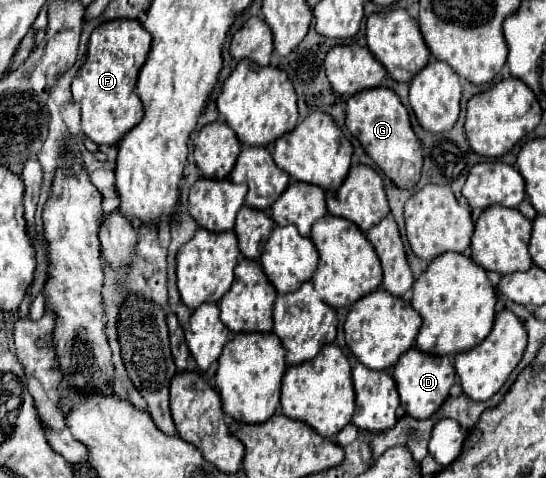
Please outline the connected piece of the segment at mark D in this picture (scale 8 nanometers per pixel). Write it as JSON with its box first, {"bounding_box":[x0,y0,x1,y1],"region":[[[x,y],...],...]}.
{"bounding_box":[393,348,455,420],"region":[[[411,348],[395,364],[393,378],[397,382],[401,406],[407,410],[407,414],[415,420],[425,420],[449,398],[449,388],[455,384],[455,368],[449,356],[429,356],[427,352]]]}

